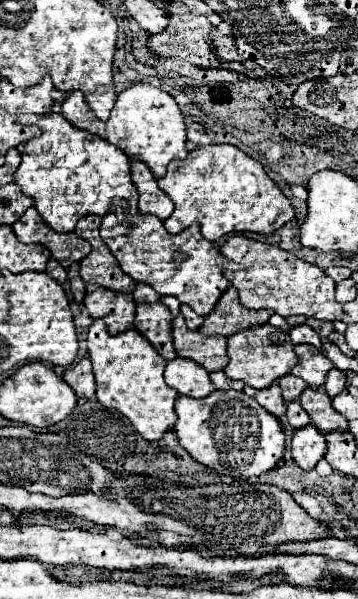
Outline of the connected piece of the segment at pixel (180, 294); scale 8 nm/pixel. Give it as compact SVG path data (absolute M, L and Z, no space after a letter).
M111 220L101 224L101 238L125 274L129 274L135 282L149 284L157 294L175 296L179 302L189 304L199 316L207 316L229 286L229 280L223 276L223 258L219 248L201 236L199 224L191 224L179 234L169 234L163 230L153 232L153 236L155 238L143 234L137 224L125 226Z

